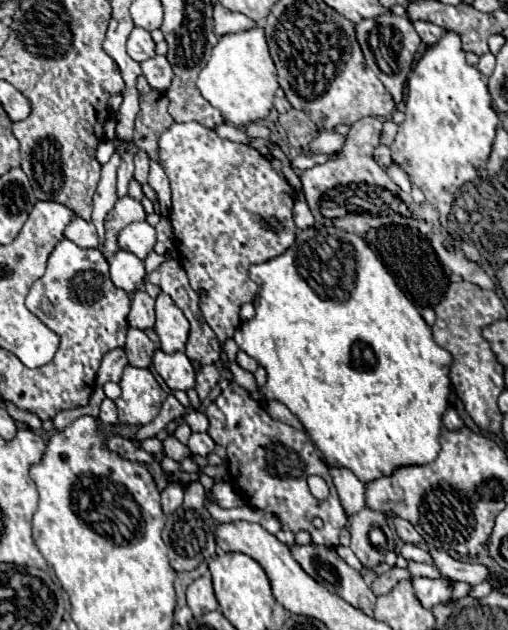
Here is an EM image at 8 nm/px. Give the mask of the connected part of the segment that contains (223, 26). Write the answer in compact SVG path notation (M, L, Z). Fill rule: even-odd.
M220 2L214 6L214 30L218 32L218 36L250 30L250 28L256 28L256 26L258 24L252 18L248 18L246 14L232 12L232 10L224 8Z

